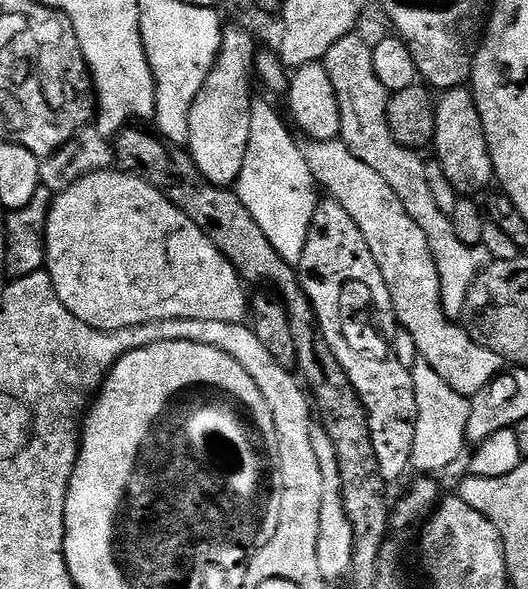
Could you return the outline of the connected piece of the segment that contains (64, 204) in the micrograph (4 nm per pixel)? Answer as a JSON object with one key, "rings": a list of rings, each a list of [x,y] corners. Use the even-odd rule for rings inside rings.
{"rings":[[[124,170],[92,172],[79,178],[79,182],[67,186],[67,190],[56,193],[52,199],[45,218],[44,271],[49,273],[59,302],[63,302],[63,306],[67,306],[67,310],[71,310],[71,314],[75,314],[75,318],[79,318],[79,322],[83,322],[95,330],[110,332],[111,330],[123,330],[127,326],[139,326],[147,322],[174,320],[175,318],[203,318],[203,322],[239,324],[250,315],[251,300],[248,295],[245,297],[246,285],[238,276],[233,263],[213,245],[211,238],[207,238],[207,234],[203,234],[203,230],[199,230],[199,226],[195,226],[195,222],[191,222],[191,218],[187,218],[187,214],[183,214],[183,210],[179,210],[161,193],[161,189],[153,184],[148,184],[141,176],[134,176],[132,172]]]}

